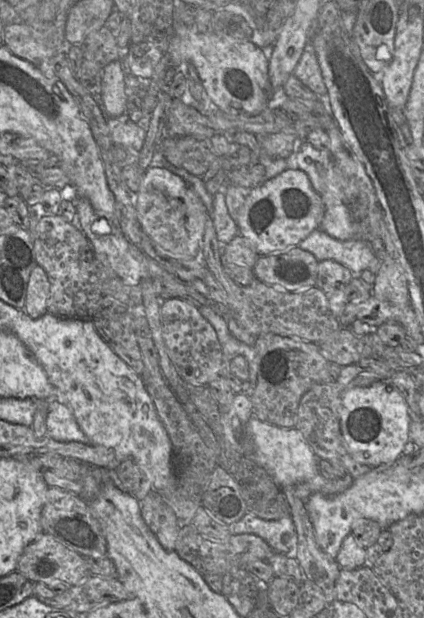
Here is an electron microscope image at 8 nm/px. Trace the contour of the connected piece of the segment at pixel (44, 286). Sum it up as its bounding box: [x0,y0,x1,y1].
[23,265,50,319]

